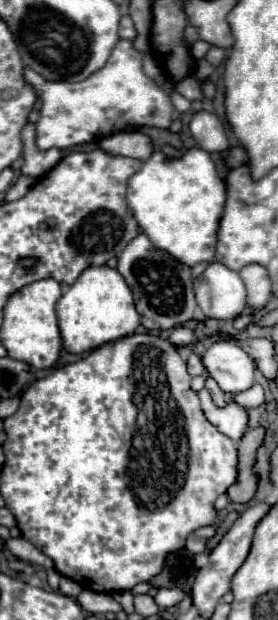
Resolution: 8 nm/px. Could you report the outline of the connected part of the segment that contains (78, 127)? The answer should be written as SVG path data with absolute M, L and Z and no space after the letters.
M120 40L106 66L82 82L46 82L28 68L24 78L42 98L40 120L36 124L36 144L40 150L66 150L140 126L168 128L172 122L174 108L170 96L144 74L142 52L138 52L130 40Z

